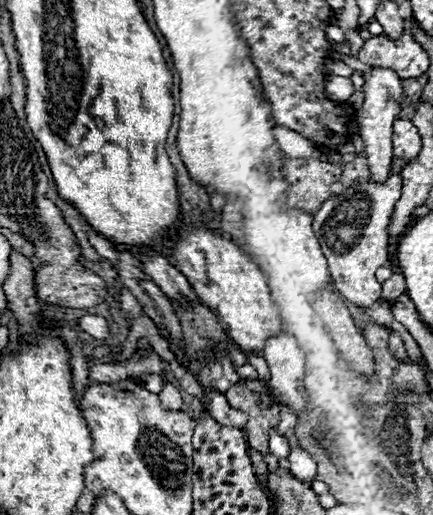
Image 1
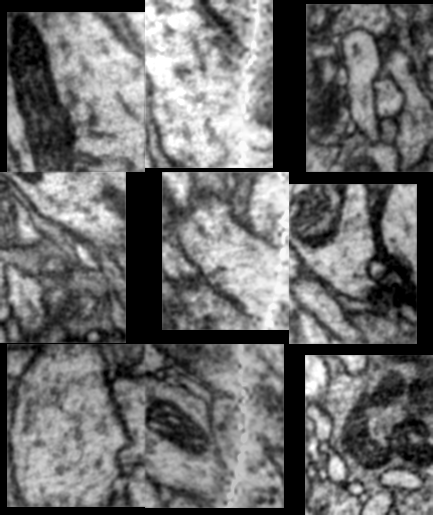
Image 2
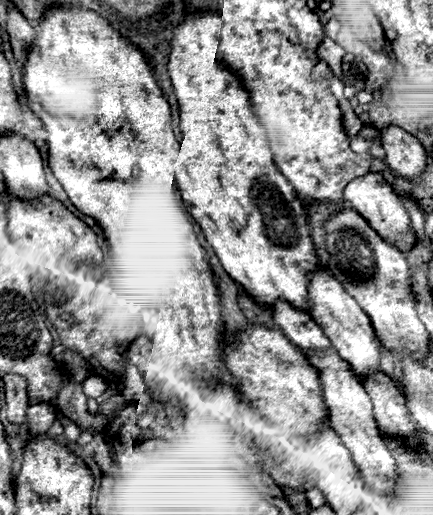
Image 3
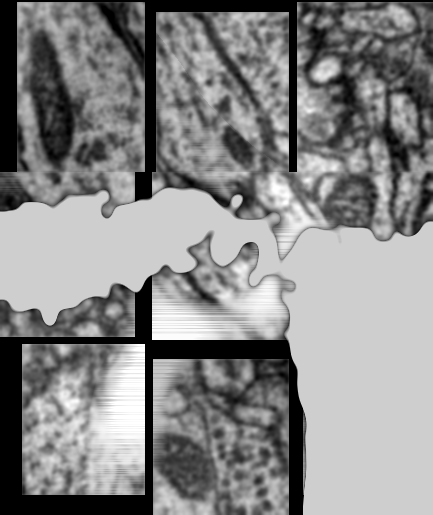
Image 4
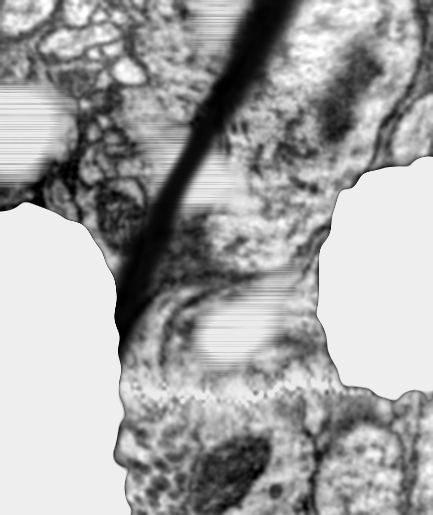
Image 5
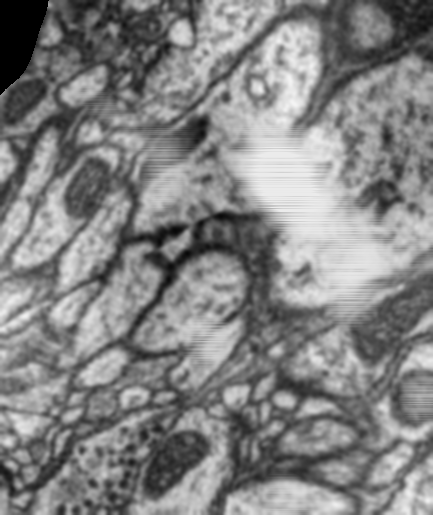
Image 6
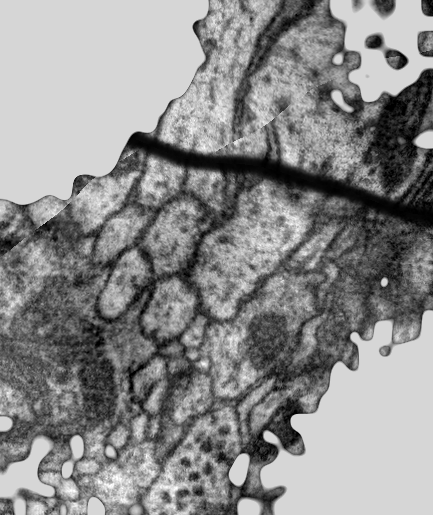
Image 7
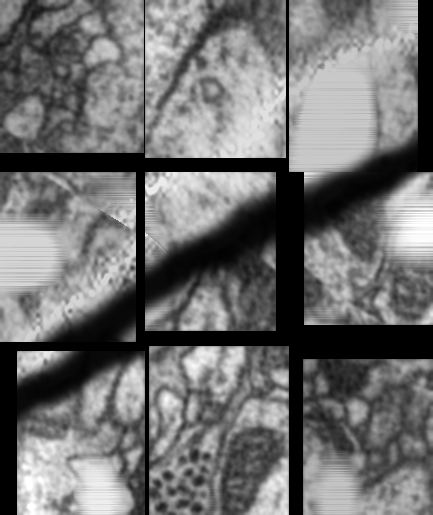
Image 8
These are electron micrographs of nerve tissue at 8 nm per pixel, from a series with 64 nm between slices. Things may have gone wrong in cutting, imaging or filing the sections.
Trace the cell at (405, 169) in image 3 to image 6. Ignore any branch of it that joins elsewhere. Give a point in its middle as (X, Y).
(87, 87)

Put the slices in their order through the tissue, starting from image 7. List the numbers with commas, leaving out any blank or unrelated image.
7, 2, 1, 4, 5, 6, 8, 3

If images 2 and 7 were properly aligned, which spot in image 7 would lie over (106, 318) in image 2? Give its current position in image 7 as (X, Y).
(333, 310)

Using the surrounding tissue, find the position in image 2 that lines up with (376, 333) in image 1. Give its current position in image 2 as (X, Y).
(376, 328)

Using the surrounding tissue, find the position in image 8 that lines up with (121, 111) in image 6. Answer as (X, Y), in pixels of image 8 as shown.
(80, 141)

